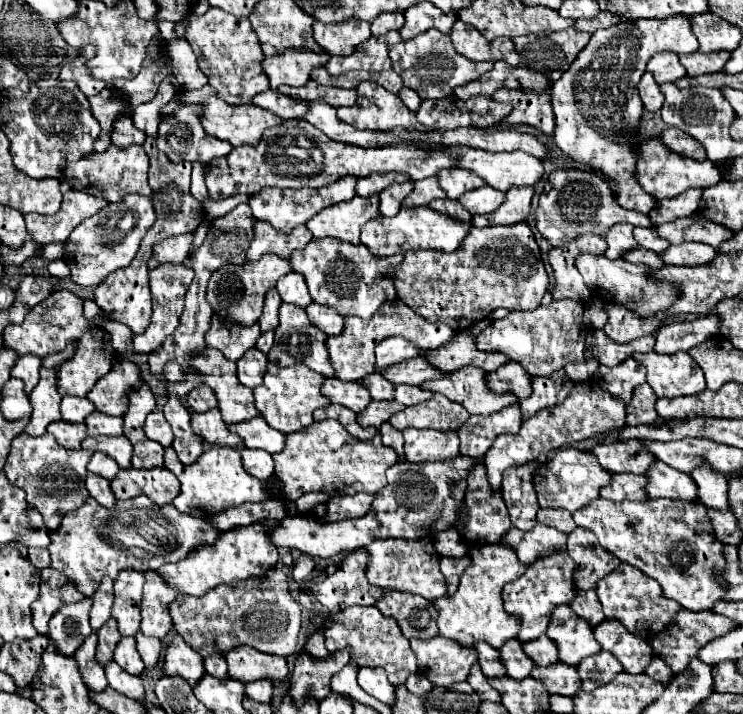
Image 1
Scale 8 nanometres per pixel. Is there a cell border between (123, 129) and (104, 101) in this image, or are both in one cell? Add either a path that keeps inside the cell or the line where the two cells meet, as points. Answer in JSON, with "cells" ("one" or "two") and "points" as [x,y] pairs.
{"cells":"two","points":[[112,143],[111,134],[113,131],[113,124],[119,118],[121,118],[122,115],[132,117]]}

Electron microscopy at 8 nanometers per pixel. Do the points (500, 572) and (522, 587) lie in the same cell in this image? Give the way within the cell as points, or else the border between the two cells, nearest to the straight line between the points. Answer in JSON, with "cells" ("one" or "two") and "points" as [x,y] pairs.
{"cells":"two","points":[[516,637],[521,631],[522,620],[520,616],[505,610],[503,588],[505,584],[514,582],[525,574],[529,569],[529,565]]}

